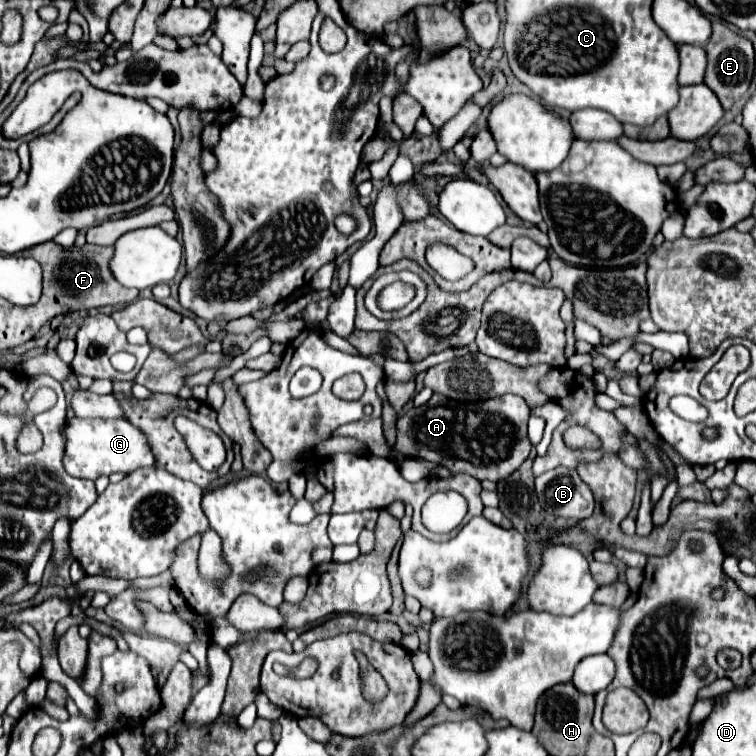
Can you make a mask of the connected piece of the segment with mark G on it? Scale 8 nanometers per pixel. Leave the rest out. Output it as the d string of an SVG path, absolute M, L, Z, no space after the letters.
M74 417L64 427L66 433L66 455L64 455L64 467L72 477L84 477L90 481L96 481L102 475L110 473L132 473L138 467L154 467L156 457L152 453L152 447L146 439L146 435L134 427L128 419L78 419Z

